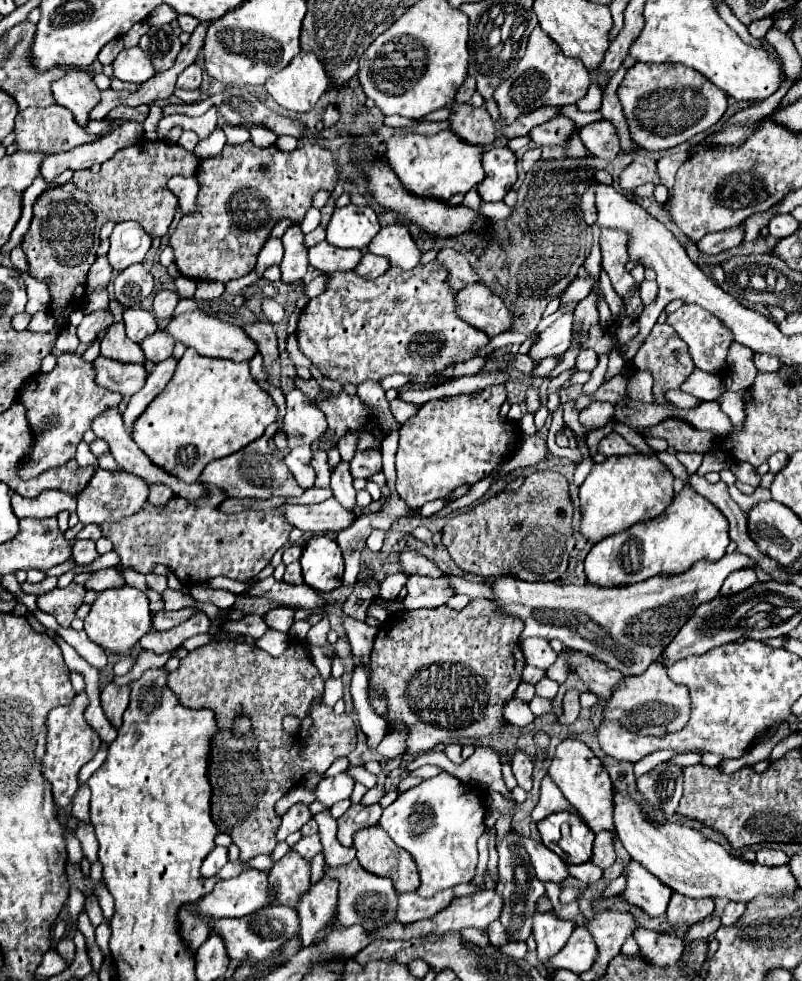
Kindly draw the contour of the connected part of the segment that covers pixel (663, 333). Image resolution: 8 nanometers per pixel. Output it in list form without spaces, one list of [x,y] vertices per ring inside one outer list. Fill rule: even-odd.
[[[656,323],[650,331],[650,335],[646,337],[646,341],[642,343],[642,347],[638,349],[638,353],[632,357],[632,367],[636,371],[650,371],[654,377],[654,403],[660,405],[672,405],[670,401],[666,401],[666,391],[670,389],[680,389],[680,385],[688,379],[688,375],[694,371],[694,361],[688,353],[688,345],[684,345],[684,341],[680,339],[680,335],[668,325],[668,323]],[[674,351],[678,351],[678,359],[674,357]]]

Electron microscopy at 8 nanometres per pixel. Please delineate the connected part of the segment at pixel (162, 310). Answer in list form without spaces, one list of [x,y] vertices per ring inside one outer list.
[[[174,291],[156,293],[156,297],[154,297],[154,315],[158,319],[170,319],[174,309],[176,309],[176,305],[178,305],[178,299],[180,297]]]

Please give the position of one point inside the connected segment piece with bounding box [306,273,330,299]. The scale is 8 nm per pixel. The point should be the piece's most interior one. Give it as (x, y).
(317, 286)

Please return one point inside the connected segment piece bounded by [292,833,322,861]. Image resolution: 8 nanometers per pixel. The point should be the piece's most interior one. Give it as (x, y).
(307, 846)

